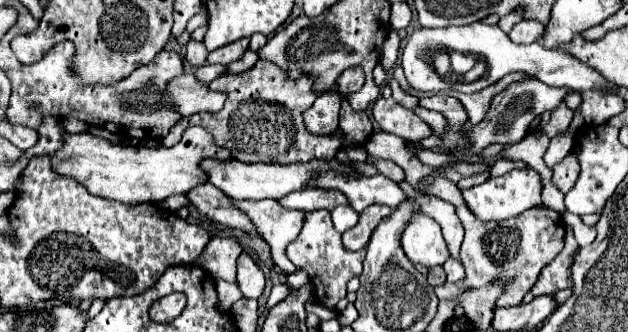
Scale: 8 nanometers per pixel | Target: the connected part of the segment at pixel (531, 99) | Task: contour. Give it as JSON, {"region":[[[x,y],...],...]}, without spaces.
{"region":[[[538,79],[512,83],[510,87],[506,87],[502,93],[498,93],[492,99],[488,117],[480,125],[476,125],[476,129],[468,127],[466,137],[470,139],[470,151],[464,151],[464,153],[466,155],[480,155],[480,151],[490,143],[512,145],[512,143],[522,141],[528,133],[528,125],[532,123],[532,119],[544,111],[554,111],[564,101],[564,97],[570,93],[574,93],[574,91],[564,91],[564,87],[548,87]]]}

